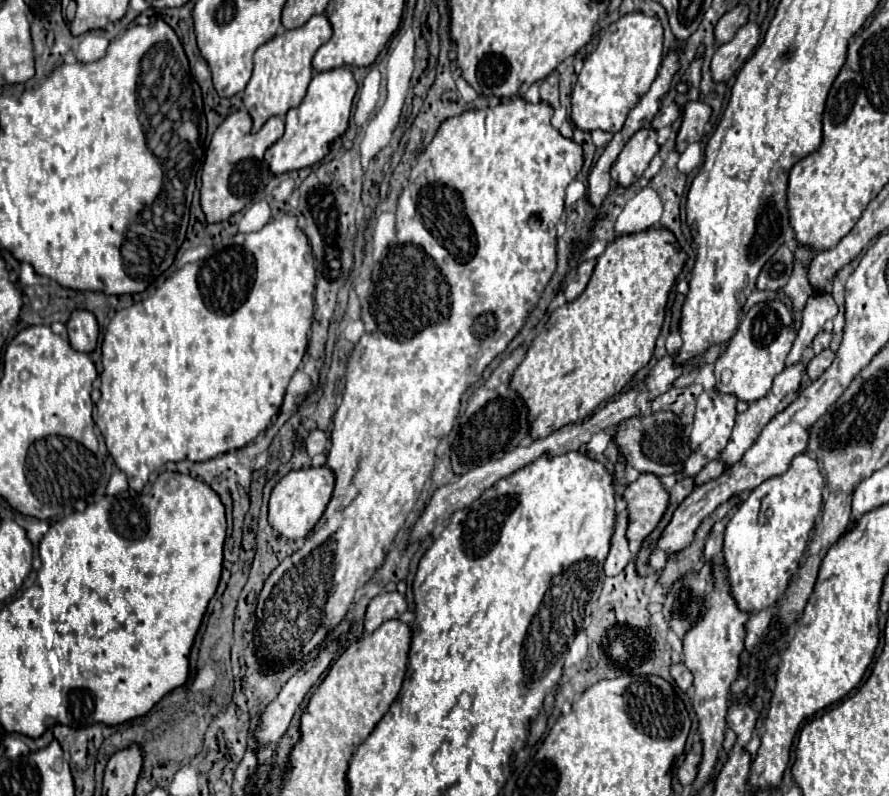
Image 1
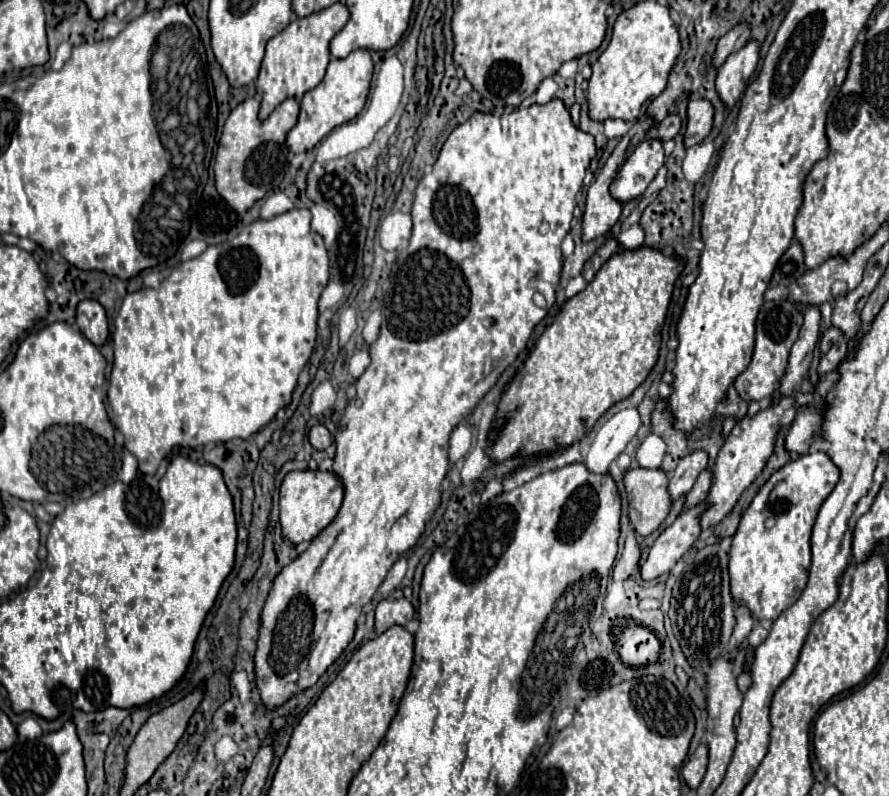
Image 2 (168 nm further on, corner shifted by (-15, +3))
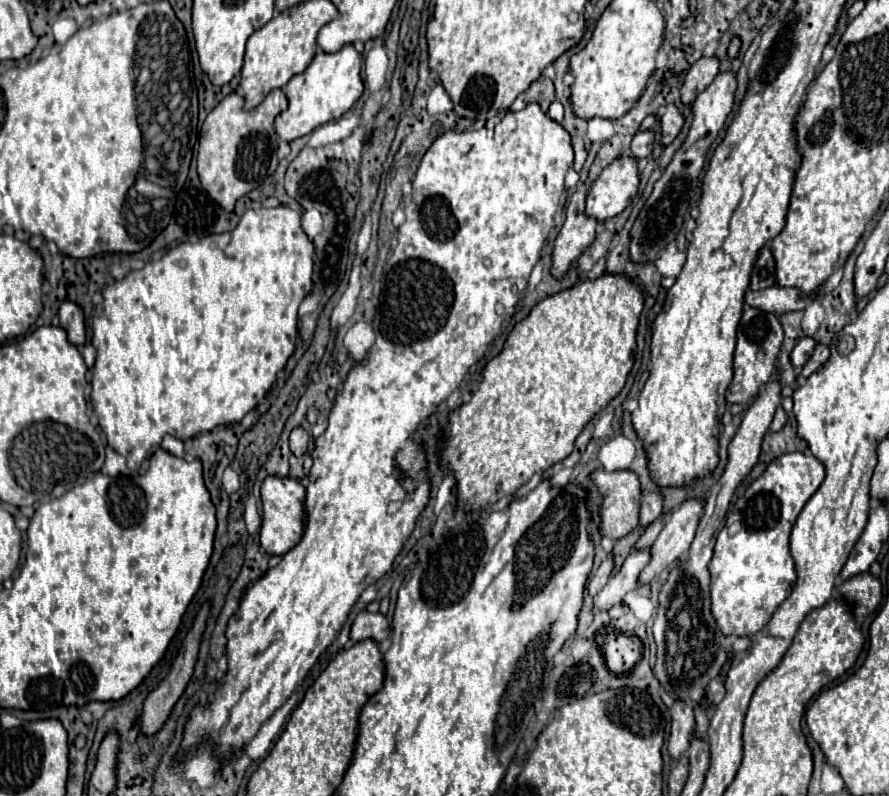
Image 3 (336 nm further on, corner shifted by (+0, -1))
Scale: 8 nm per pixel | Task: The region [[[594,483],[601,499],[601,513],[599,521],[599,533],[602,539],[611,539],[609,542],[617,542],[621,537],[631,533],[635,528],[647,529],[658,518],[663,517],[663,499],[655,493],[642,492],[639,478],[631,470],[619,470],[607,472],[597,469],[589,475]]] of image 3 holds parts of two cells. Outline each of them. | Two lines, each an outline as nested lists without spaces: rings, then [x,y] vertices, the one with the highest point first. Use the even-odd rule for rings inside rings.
[[[602,469],[593,471],[589,477],[603,500],[598,526],[599,533],[602,539],[607,540],[609,537],[611,539],[609,542],[617,542],[618,539],[638,528],[640,497],[643,494],[639,478],[631,470],[607,472]]]
[[[644,492],[640,497],[638,528],[647,529],[658,518],[663,517],[663,499],[655,493]]]

